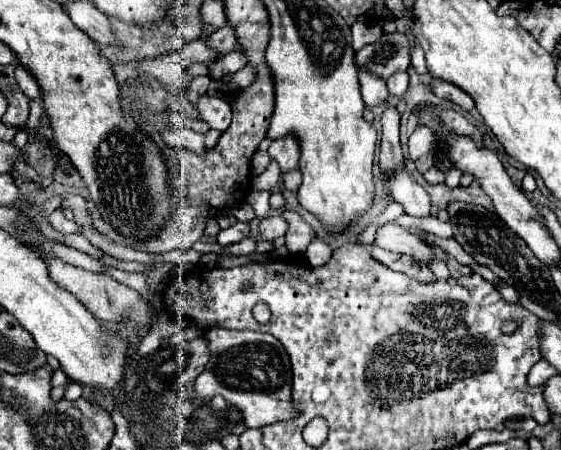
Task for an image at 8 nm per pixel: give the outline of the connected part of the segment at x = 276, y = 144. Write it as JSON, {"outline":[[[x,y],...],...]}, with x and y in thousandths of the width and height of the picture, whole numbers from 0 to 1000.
{"outline":[[[510,298],[510,302],[496,307],[496,311],[485,311],[478,338],[499,364],[503,387],[517,382],[517,378],[524,378],[531,369],[535,320],[531,320],[531,311],[528,311],[524,298]]]}

